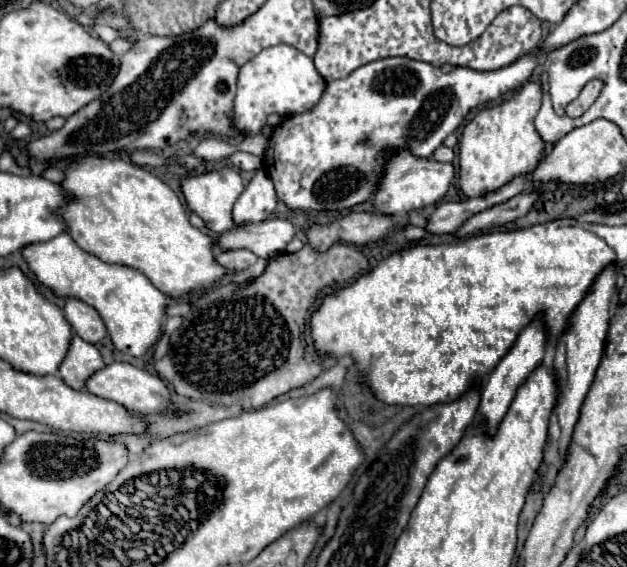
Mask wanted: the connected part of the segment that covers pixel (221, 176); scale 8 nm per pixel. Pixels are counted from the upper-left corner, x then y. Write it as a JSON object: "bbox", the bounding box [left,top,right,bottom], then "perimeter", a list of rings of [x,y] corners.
{"bbox":[180,166,244,234],"perimeter":[[[224,166],[224,168],[214,170],[214,172],[206,172],[206,174],[198,174],[198,176],[186,176],[180,180],[180,188],[182,188],[182,194],[186,198],[188,208],[192,212],[196,212],[212,232],[220,234],[220,232],[226,232],[234,226],[232,208],[244,190],[244,182],[236,170],[232,170],[230,166]]]}

